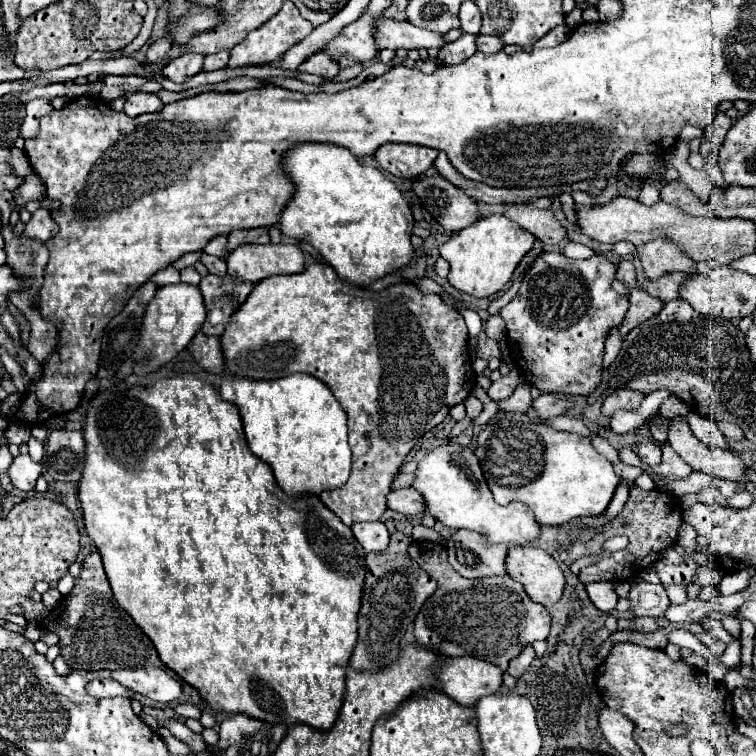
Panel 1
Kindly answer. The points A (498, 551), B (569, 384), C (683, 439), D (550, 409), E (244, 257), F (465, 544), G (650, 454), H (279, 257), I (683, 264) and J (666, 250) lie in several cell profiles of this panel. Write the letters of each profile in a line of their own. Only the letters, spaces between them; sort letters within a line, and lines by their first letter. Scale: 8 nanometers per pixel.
A F
B
C
D
E H
G
I J

